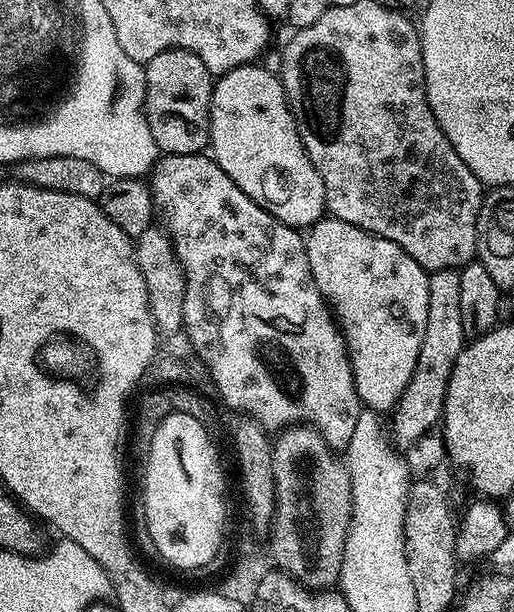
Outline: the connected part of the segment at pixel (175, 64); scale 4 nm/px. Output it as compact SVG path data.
M166 49L161 55L153 55L153 59L145 65L145 103L143 109L147 113L149 131L153 131L153 139L157 143L160 154L176 153L189 155L201 153L208 148L211 140L211 87L213 75L197 59L197 55L188 49Z

